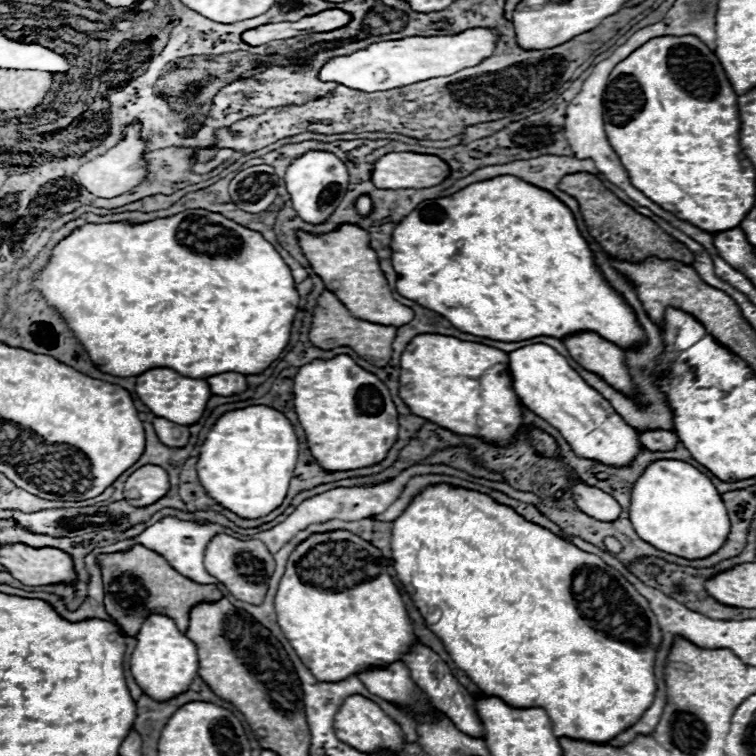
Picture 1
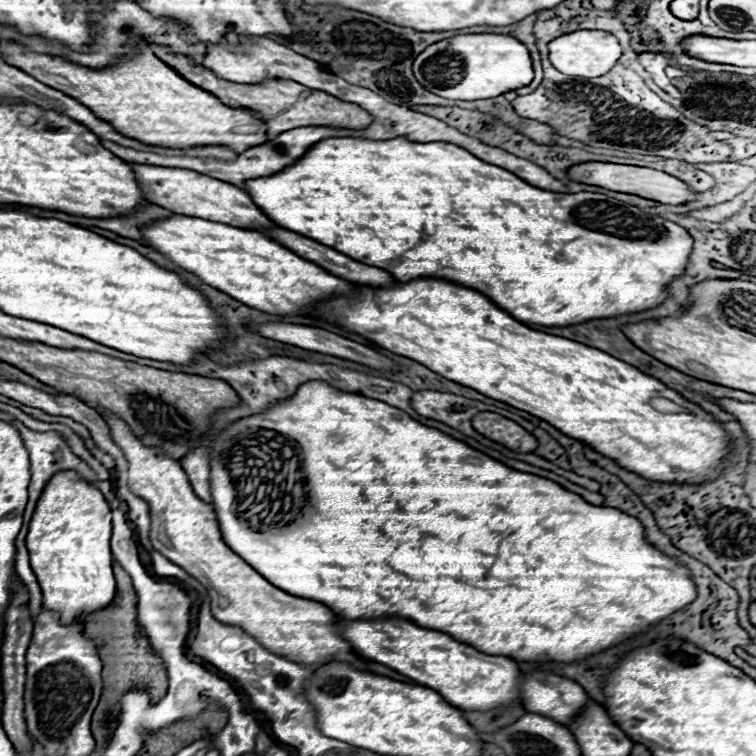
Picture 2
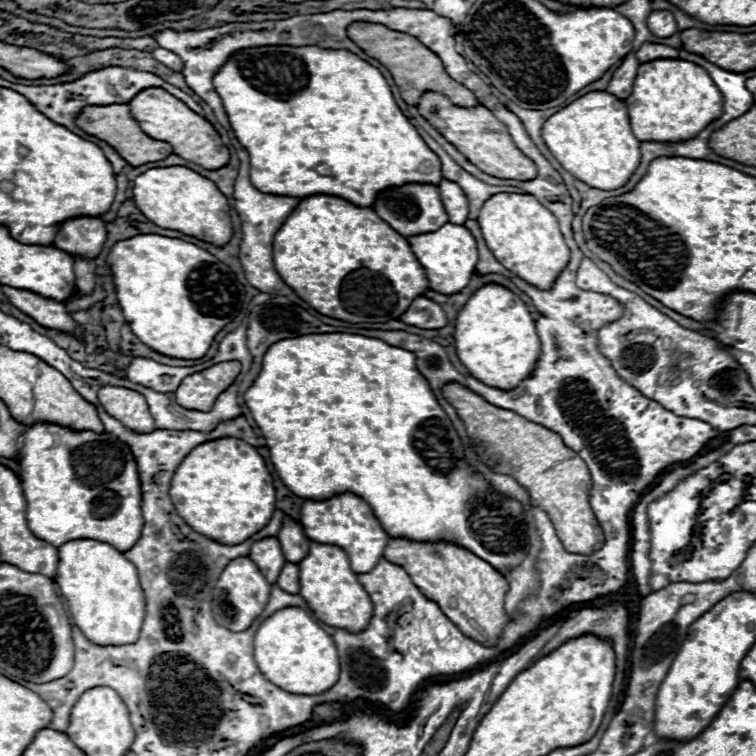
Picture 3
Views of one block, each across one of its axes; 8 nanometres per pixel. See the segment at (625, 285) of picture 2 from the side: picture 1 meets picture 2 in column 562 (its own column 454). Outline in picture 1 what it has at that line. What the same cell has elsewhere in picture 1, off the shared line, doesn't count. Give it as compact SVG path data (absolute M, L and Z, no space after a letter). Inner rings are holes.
M500 176L470 184L450 198L432 198L414 208L392 238L392 266L400 276L396 290L420 306L442 314L458 330L500 342L520 342L536 336L564 336L582 330L596 332L616 346L632 348L646 342L646 334L626 300L606 282L582 238L572 210L548 190L516 176Z

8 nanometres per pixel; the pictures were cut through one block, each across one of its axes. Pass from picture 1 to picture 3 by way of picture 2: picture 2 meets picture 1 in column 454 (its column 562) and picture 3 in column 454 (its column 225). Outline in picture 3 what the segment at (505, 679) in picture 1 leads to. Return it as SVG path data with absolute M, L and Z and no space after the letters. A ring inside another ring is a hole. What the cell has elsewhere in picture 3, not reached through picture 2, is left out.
M304 334L274 342L262 358L262 370L244 392L246 406L266 438L280 480L308 500L354 492L366 500L388 536L420 542L450 540L474 550L498 572L518 566L528 550L522 504L504 498L464 460L462 442L416 368L416 354L360 334Z

